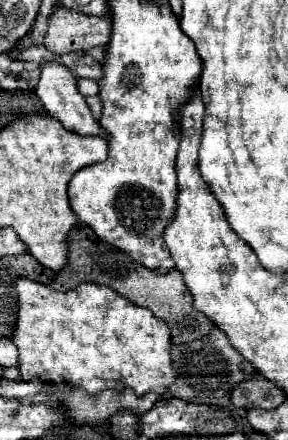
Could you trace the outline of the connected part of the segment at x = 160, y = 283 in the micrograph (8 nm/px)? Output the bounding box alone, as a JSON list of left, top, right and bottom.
[48,225,214,343]

